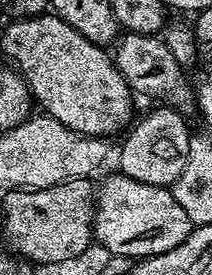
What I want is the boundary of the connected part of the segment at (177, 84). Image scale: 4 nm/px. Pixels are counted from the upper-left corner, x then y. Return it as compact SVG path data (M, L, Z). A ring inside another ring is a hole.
M125 32L116 41L115 63L117 69L123 74L123 78L130 89L138 97L158 96L158 101L164 102L170 108L177 109L182 114L192 113L195 108L195 92L185 81L183 65L175 62L175 54L167 50L164 39L160 35L148 36L147 34L135 34Z

